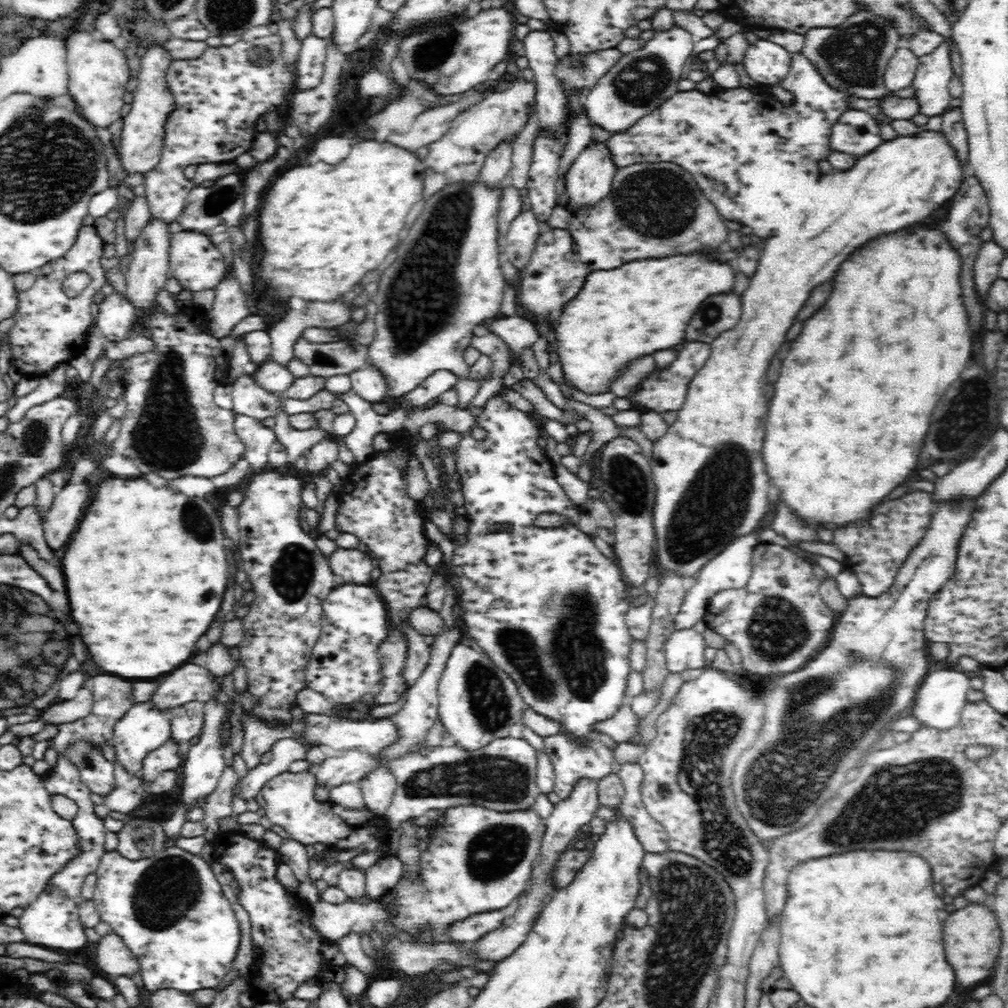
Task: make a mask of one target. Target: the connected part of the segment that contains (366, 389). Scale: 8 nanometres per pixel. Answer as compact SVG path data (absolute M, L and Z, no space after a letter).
M372 366L356 370L350 375L351 388L356 396L360 396L364 402L376 404L386 399L387 386L383 376Z

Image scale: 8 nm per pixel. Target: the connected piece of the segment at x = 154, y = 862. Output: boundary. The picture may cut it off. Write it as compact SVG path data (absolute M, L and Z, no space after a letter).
M175 846L141 859L124 858L115 850L102 856L95 873L97 883L92 901L96 912L137 958L144 982L142 989L152 996L156 991L166 989L192 994L217 988L220 980L231 970L238 952L240 925L208 862L200 855Z

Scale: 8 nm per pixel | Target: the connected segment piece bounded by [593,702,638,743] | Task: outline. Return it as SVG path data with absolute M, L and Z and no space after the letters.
M626 702L614 713L614 716L593 724L595 734L608 734L616 742L629 742L638 730L638 720Z

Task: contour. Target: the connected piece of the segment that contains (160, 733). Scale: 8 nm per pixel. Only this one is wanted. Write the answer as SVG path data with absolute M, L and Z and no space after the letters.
M140 702L132 708L114 726L112 745L115 750L115 764L122 764L126 773L142 779L144 773L144 758L171 737L171 723L164 717L163 711L154 711L151 702Z

